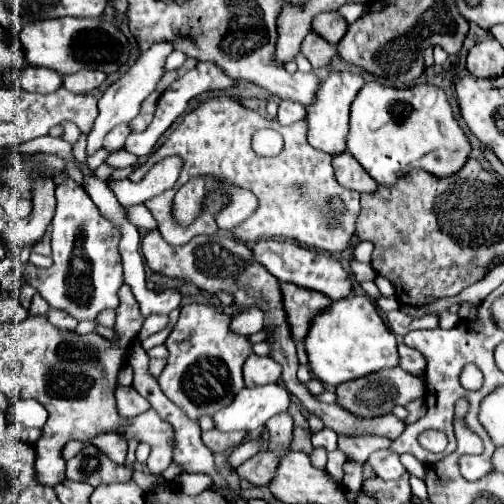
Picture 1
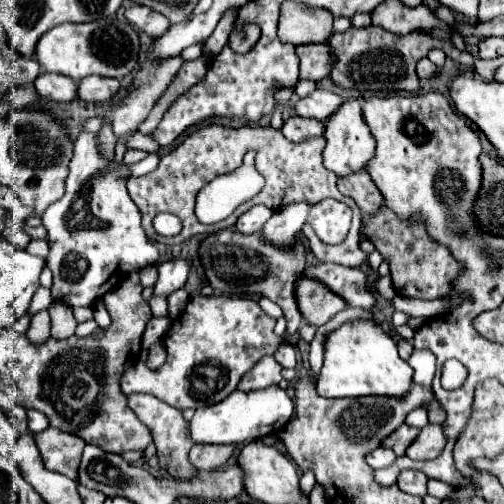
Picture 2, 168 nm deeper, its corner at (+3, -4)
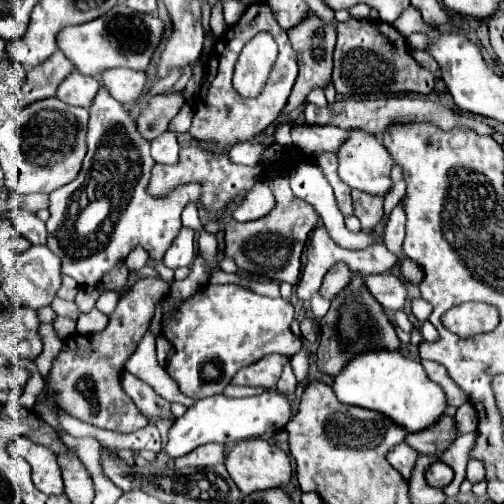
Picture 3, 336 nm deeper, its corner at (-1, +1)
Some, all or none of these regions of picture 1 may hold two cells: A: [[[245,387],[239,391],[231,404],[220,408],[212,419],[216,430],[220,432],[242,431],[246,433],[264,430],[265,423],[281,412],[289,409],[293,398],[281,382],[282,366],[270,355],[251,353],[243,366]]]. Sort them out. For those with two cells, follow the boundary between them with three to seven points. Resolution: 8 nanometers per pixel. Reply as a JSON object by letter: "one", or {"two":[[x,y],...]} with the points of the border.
{"A":{"two":[[280,382],[262,384],[245,387]]}}

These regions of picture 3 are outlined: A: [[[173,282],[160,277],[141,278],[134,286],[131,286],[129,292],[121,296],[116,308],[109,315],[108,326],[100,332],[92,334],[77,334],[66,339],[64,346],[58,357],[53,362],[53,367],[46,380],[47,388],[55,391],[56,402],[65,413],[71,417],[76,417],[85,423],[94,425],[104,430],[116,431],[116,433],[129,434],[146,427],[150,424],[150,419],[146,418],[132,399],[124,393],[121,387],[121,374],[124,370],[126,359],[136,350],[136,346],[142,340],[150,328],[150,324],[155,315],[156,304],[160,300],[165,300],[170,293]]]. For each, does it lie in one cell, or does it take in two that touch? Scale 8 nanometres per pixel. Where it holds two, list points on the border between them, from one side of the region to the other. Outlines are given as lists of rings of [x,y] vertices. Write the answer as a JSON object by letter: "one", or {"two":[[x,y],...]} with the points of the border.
{"A":"one"}

